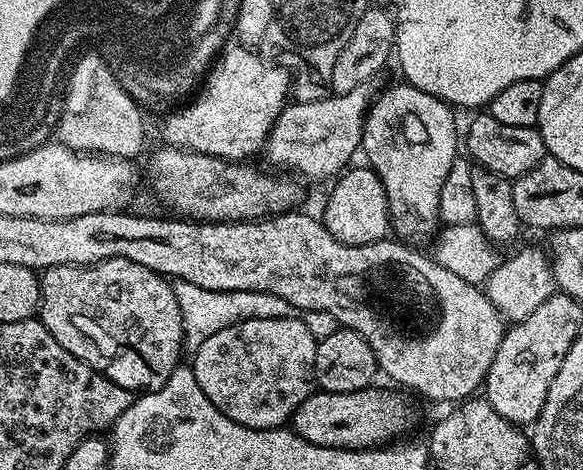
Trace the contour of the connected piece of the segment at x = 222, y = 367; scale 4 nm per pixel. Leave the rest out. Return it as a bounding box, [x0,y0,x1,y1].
[193,315,317,429]

